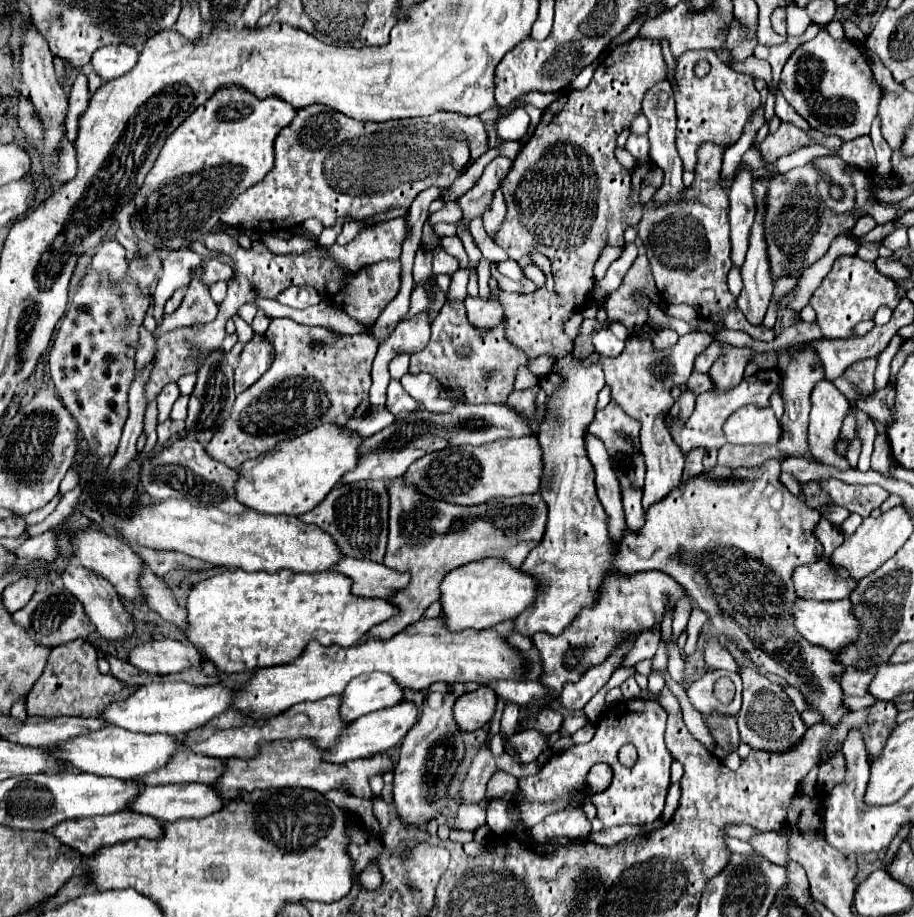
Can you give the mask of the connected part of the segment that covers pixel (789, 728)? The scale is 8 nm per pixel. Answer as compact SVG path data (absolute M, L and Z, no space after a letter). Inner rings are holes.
M740 668L740 676L744 682L742 690L742 710L738 712L738 730L740 740L750 744L750 748L762 748L762 750L786 750L800 740L800 734L804 734L806 726L800 720L800 714L784 694L784 690L770 682L764 674L752 670L752 668Z

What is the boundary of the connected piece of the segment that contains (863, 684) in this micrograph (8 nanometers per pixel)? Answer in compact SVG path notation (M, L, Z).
M848 667L844 676L840 679L841 686L844 686L846 696L866 696L870 682L874 680L874 672L858 672L854 667Z

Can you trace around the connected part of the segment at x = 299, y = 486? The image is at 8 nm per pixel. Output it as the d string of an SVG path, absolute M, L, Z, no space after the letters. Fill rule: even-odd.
M328 422L320 424L298 438L280 442L268 454L244 462L236 484L236 498L262 514L304 514L316 508L346 472L358 466L362 442L364 438L358 432Z

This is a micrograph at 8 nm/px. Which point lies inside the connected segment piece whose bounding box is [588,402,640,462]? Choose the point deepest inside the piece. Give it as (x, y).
(608, 423)

